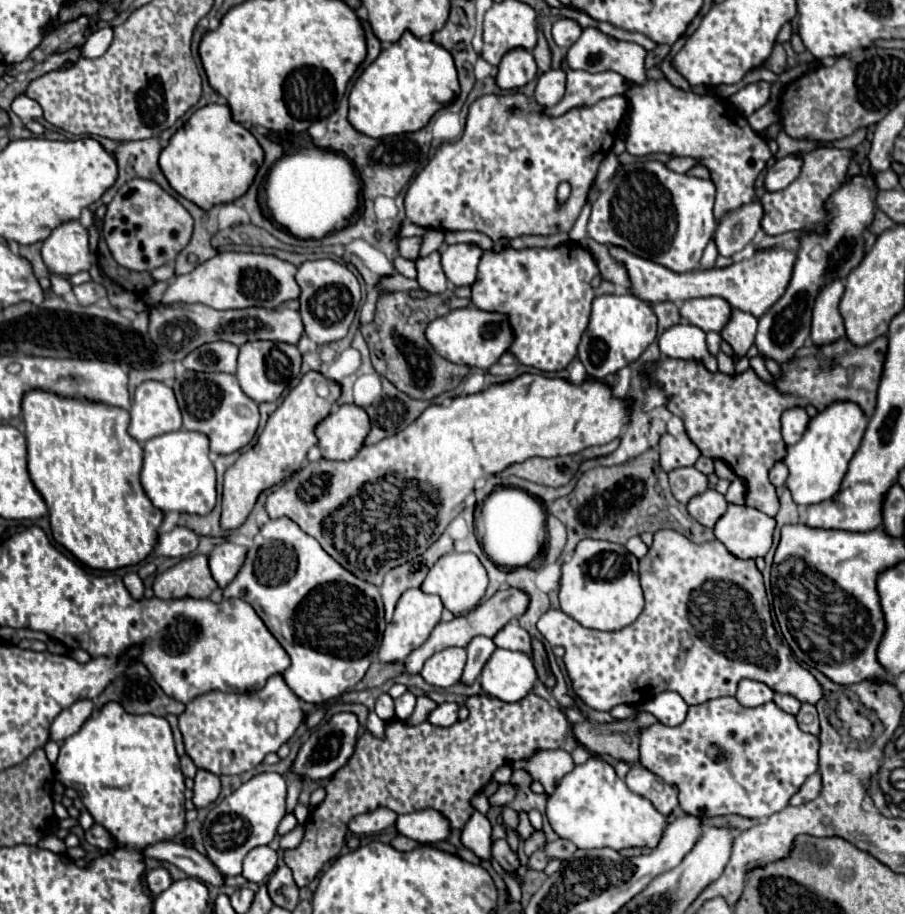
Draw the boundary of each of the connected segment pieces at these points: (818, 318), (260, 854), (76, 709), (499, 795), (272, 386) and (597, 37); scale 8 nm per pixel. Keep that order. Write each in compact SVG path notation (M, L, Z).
M835 278L825 284L815 298L811 340L813 342L835 342L845 336L843 318L839 314L839 298L843 294L843 280Z
M257 846L251 850L245 860L243 860L243 878L249 882L265 882L269 874L273 874L277 866L277 852L271 850L269 846Z
M79 700L75 704L71 704L67 710L63 710L49 726L49 740L53 742L63 742L67 740L71 734L75 734L79 730L79 726L83 726L83 722L93 714L93 704L91 700Z
M501 784L501 788L489 798L489 802L491 802L491 806L505 806L513 800L513 796L515 796L515 786Z
M255 340L239 348L237 380L243 392L257 404L277 400L283 394L283 390L289 386L289 382L299 376L299 370L301 370L301 352L297 350L297 346L291 346L285 342Z
M585 28L583 34L579 36L579 40L567 50L567 62L573 70L585 70L585 72L613 70L613 72L621 74L623 78L637 82L637 84L643 84L647 80L643 60L645 60L645 48L637 46L635 42L621 42L611 36L605 36L597 28Z

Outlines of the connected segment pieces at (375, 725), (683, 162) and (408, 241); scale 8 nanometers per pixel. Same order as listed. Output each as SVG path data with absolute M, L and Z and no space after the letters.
M369 710L369 716L367 716L367 730L371 730L371 734L375 734L375 736L383 736L383 726L385 726L385 722L373 712L373 710Z
M677 156L673 160L667 162L667 166L675 172L689 172L693 166L697 166L699 160L697 158L691 158L691 156Z
M413 236L413 238L403 238L399 242L399 254L407 260L415 260L417 258L417 250L419 250L419 238Z

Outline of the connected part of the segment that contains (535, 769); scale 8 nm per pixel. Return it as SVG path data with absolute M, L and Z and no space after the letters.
M537 750L533 756L517 760L513 768L521 768L531 774L533 780L541 782L545 794L553 794L559 780L573 770L573 758L565 750Z

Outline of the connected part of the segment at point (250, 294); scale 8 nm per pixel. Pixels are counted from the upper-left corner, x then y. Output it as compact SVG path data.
M221 252L207 262L201 262L193 272L175 276L163 294L163 304L193 304L201 302L215 310L229 308L277 308L287 300L297 300L301 294L295 282L297 268L285 260L265 254L243 254L243 252Z

